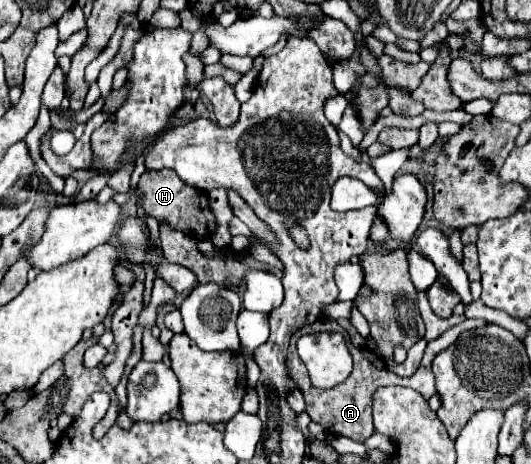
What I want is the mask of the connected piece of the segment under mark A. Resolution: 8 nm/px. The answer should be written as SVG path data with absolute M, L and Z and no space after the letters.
M466 319L464 323L460 323L460 325L456 325L456 327L450 327L450 329L444 331L438 339L434 339L434 341L428 343L428 351L424 351L424 359L422 359L422 363L420 363L420 369L418 369L412 377L398 377L398 375L394 375L394 373L390 373L390 371L386 369L384 361L382 361L376 353L370 351L370 357L368 357L366 349L353 346L348 333L335 321L335 329L332 329L332 332L340 332L345 338L354 360L353 369L352 373L350 373L350 377L348 377L344 383L336 385L334 389L322 391L322 389L314 389L314 387L310 385L308 371L306 371L306 367L302 365L302 361L300 361L300 357L298 357L298 353L296 353L296 341L298 341L304 333L318 332L317 320L313 324L305 325L292 335L290 339L290 349L288 349L288 369L290 369L290 375L292 375L292 379L296 381L298 389L304 393L306 407L308 407L308 415L312 417L312 421L314 421L314 423L320 423L320 425L322 425L326 431L330 431L330 433L336 433L336 435L342 435L342 437L348 437L348 439L354 439L354 441L360 441L360 443L362 443L362 441L366 441L366 439L374 433L374 429L372 429L372 403L370 403L370 401L372 401L372 391L374 391L376 387L380 387L380 385L402 385L402 387L412 387L412 389L416 389L418 393L422 393L422 397L428 401L428 399L436 393L434 375L432 375L432 369L430 369L432 359L434 359L442 349L446 349L448 345L452 345L452 343L458 339L458 335L460 335L462 331L466 331L466 329L478 329L478 327L482 327L482 325L488 325L488 321L484 321L484 319Z

